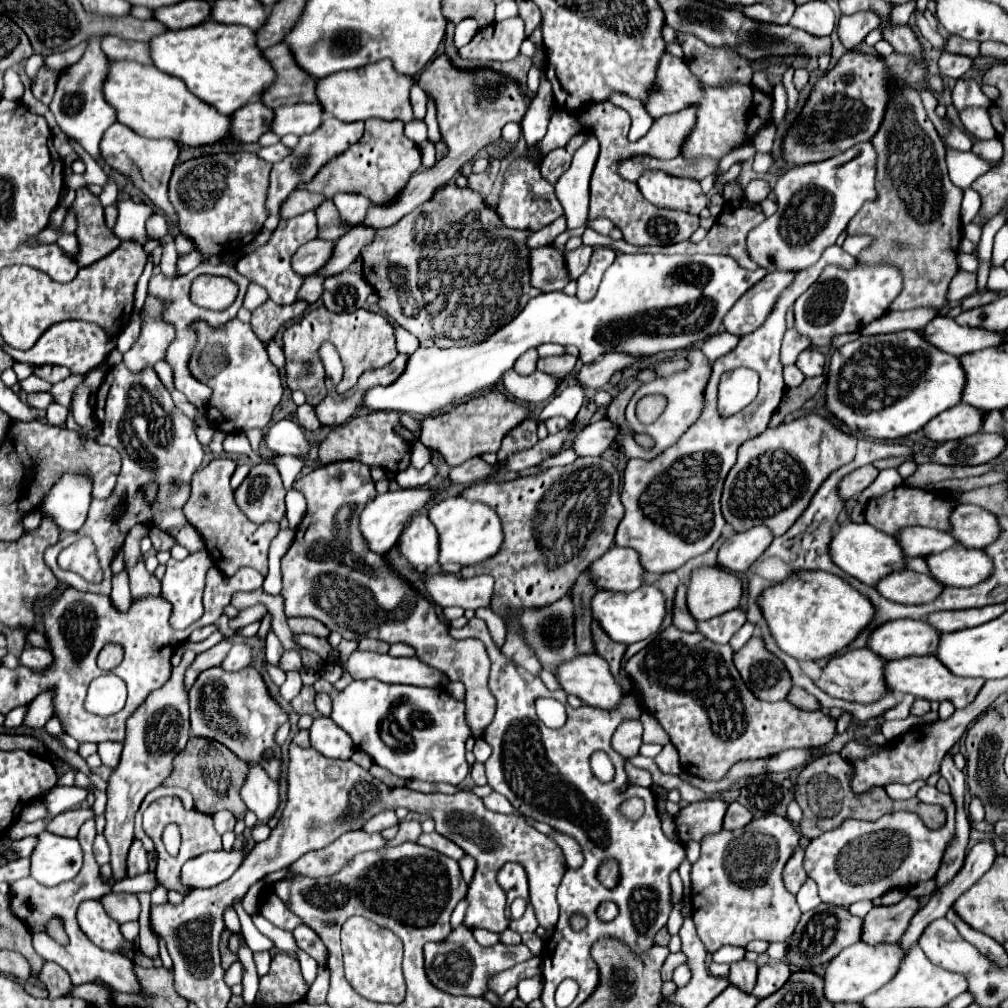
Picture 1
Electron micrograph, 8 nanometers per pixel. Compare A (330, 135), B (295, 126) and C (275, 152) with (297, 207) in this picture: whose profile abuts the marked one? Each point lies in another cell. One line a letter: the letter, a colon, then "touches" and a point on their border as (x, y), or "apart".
A: touches (285, 201)
B: apart
C: apart

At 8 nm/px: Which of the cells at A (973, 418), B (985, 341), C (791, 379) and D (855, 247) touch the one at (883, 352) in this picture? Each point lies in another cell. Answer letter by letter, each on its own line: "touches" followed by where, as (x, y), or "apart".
A: touches (938, 413)
B: touches (937, 347)
C: apart
D: apart

